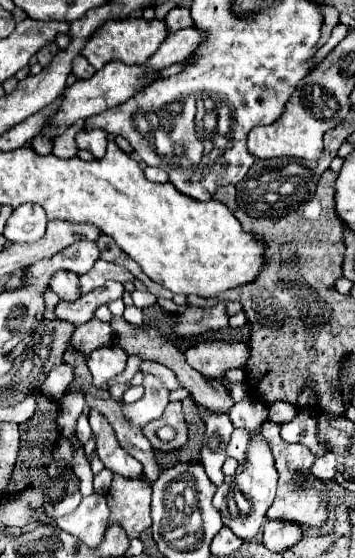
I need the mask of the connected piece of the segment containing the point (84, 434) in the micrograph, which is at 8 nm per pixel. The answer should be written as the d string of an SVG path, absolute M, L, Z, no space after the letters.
M80 415L80 417L78 417L76 431L78 431L78 439L80 439L82 443L86 443L86 441L92 437L92 429L90 429L90 425L88 425L88 417L86 417L86 415Z

